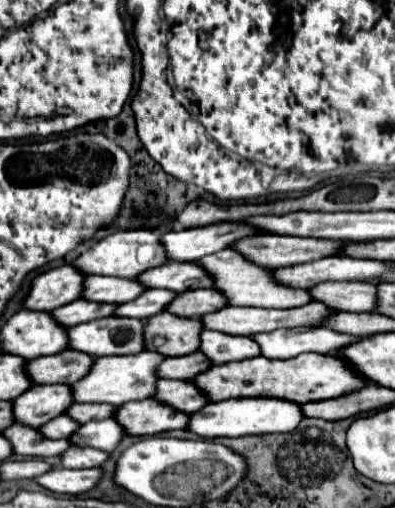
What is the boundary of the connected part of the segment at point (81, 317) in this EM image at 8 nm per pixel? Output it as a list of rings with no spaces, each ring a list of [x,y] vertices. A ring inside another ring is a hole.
[[[83,298],[67,304],[67,306],[59,306],[51,312],[51,318],[59,324],[59,326],[77,326],[79,322],[91,322],[97,318],[105,318],[111,316],[115,310],[115,304],[97,304],[97,302],[87,302]]]

